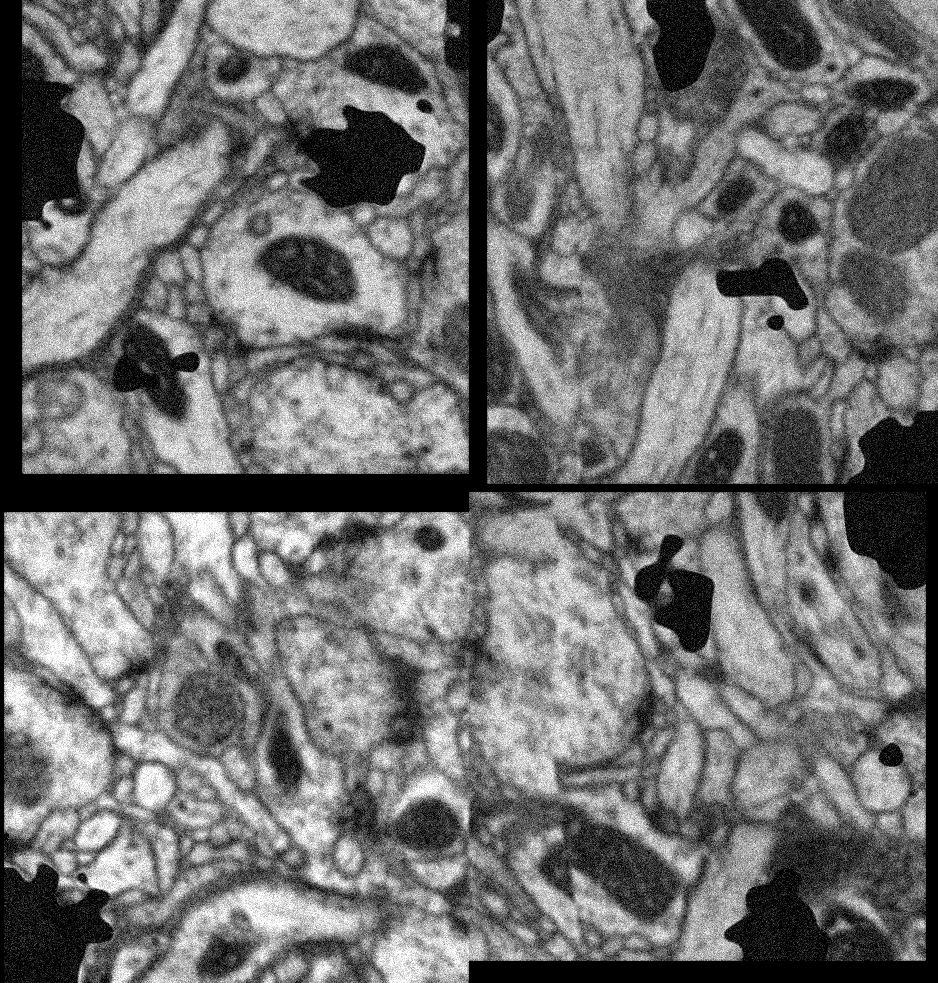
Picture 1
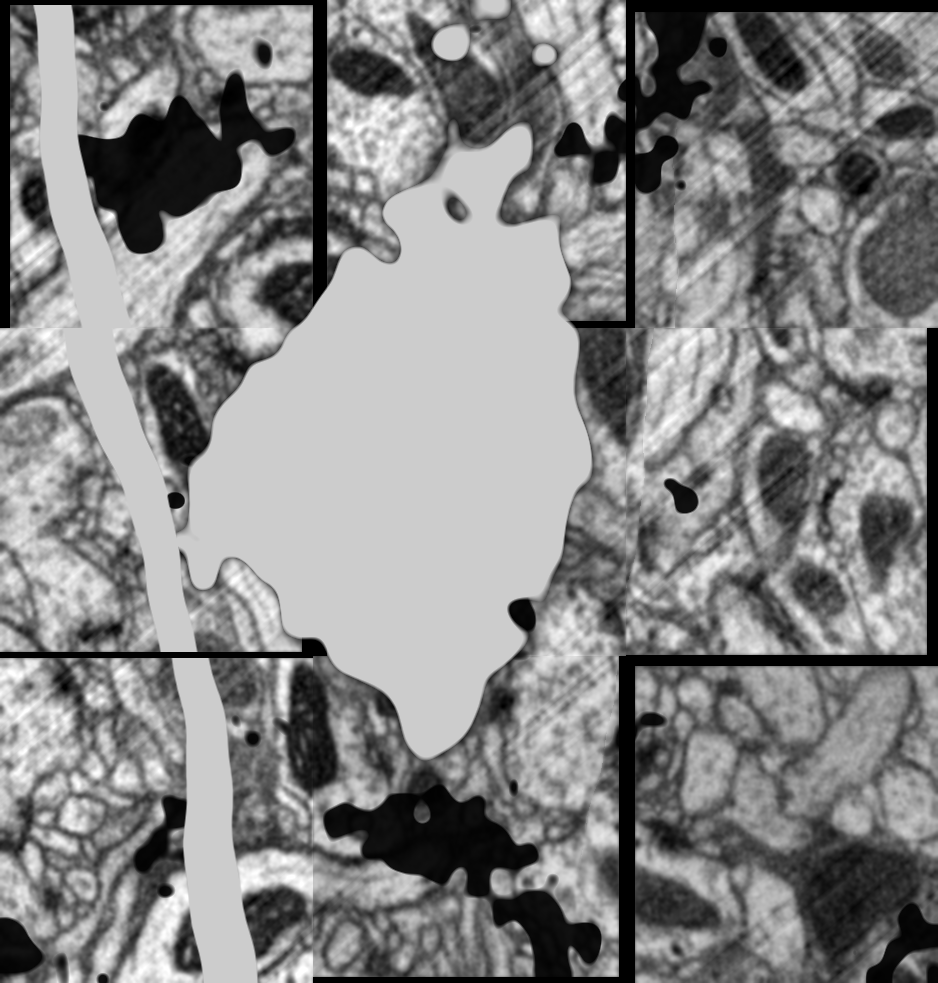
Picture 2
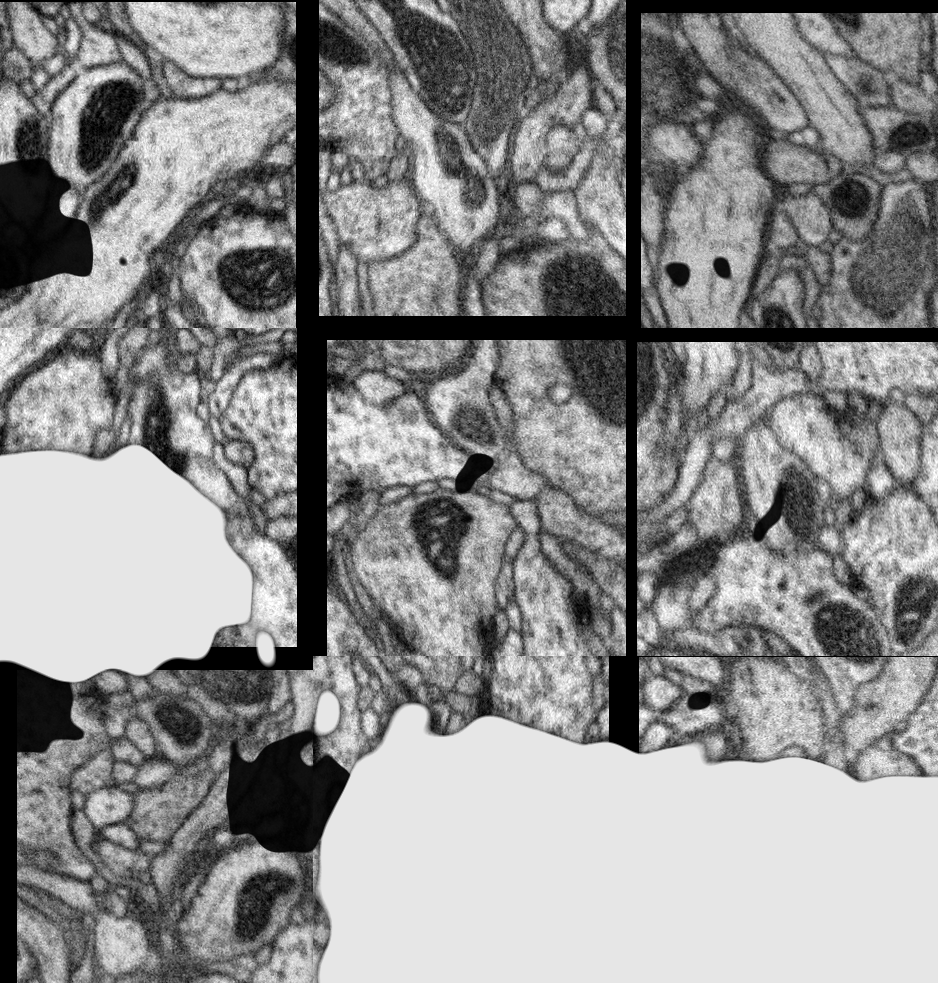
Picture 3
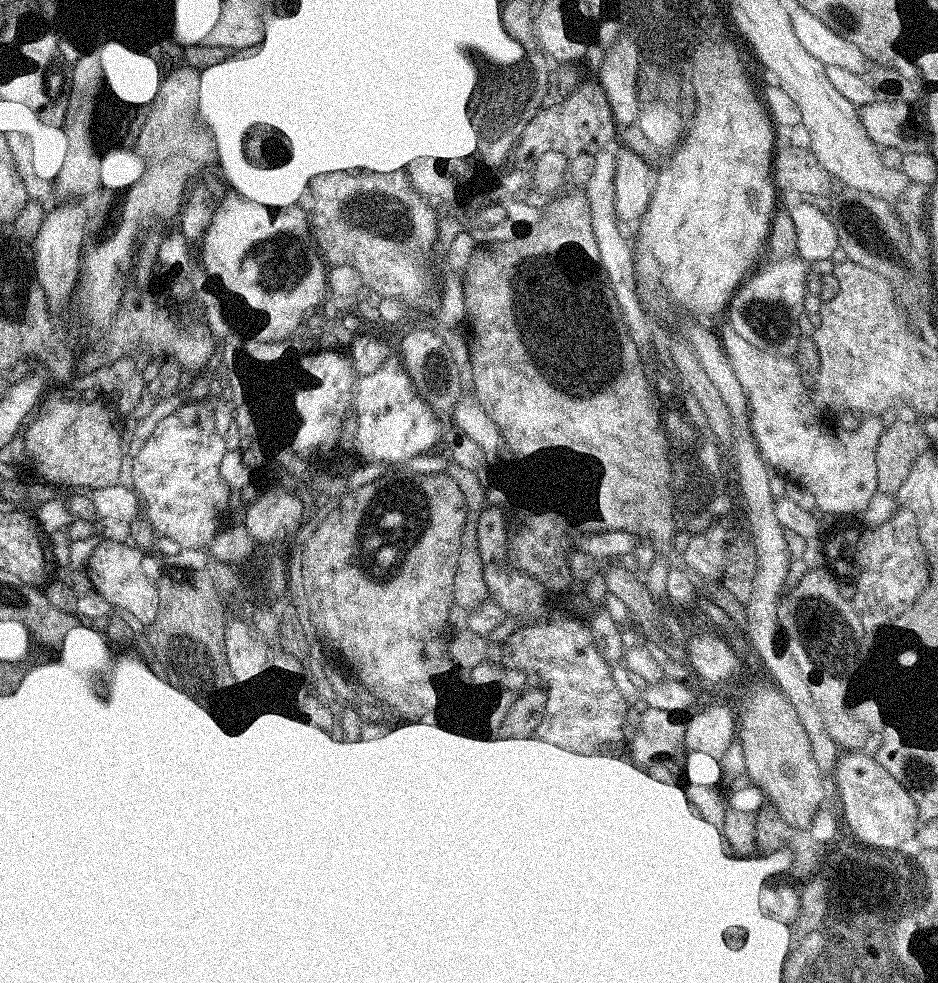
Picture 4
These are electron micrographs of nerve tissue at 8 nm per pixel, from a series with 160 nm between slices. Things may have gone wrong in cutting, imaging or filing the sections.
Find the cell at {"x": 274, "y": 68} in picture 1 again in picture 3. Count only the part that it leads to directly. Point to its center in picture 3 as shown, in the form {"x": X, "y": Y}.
{"x": 184, "y": 87}

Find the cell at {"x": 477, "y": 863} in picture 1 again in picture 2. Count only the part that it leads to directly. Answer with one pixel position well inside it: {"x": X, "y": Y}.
{"x": 500, "y": 882}

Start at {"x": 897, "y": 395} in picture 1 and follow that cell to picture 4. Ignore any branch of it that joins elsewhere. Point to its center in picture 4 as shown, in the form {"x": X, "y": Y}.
{"x": 899, "y": 447}

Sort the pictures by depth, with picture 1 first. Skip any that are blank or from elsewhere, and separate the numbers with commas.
1, 2, 3, 4

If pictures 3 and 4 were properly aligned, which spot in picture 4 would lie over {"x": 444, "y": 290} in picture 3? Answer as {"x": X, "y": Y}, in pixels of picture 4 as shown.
{"x": 438, "y": 275}

